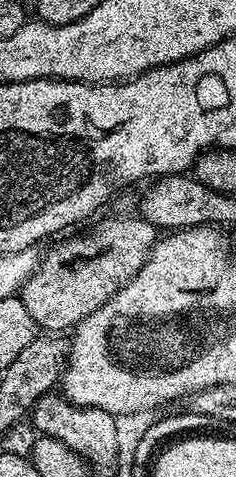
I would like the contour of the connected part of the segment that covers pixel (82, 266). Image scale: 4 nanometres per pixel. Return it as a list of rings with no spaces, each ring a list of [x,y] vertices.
[[[116,218],[81,242],[60,242],[49,254],[47,251],[18,296],[41,331],[71,331],[86,316],[98,312],[106,300],[113,298],[140,271],[157,241],[157,227],[144,218]]]

